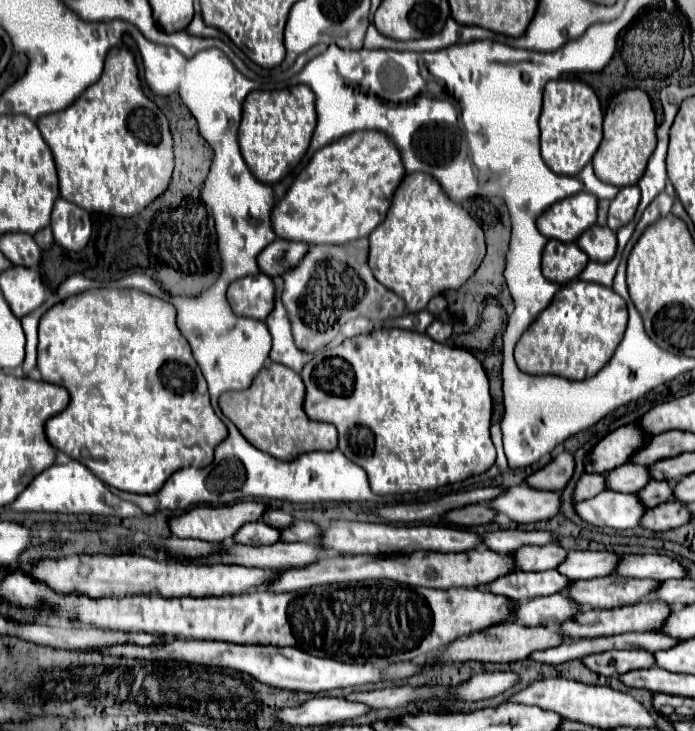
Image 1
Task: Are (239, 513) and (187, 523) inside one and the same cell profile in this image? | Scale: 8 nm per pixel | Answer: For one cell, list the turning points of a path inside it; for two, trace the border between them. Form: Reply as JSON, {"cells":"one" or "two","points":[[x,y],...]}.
{"cells":"one","points":[[202,511]]}

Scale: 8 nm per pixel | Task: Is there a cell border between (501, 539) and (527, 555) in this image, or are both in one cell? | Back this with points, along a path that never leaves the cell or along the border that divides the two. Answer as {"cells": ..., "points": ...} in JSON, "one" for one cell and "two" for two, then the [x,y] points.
{"cells":"two","points":[[512,554],[516,552],[516,550],[519,550],[522,546],[547,546],[552,544],[560,544]]}

